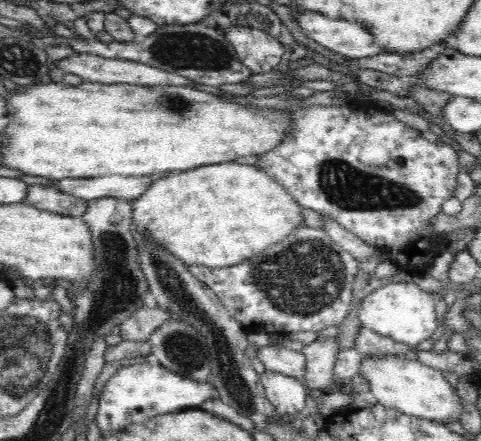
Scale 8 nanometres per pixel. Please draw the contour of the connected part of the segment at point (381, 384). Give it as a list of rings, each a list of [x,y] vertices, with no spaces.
[[[362,355],[357,374],[361,374],[370,383],[372,394],[382,406],[426,420],[460,422],[464,405],[442,371],[423,365],[417,360],[408,360],[404,355]]]

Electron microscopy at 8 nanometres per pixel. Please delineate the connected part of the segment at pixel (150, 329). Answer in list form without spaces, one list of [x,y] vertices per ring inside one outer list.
[[[144,304],[142,309],[136,310],[136,313],[120,326],[120,338],[122,341],[146,342],[152,333],[169,319],[170,313],[160,306],[148,308]]]

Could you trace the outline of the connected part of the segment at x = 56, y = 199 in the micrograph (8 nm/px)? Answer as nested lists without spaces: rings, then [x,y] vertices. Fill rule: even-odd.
[[[36,184],[28,186],[28,198],[25,204],[34,206],[39,210],[48,210],[58,215],[82,217],[86,214],[90,202],[73,195],[62,193],[53,187]]]

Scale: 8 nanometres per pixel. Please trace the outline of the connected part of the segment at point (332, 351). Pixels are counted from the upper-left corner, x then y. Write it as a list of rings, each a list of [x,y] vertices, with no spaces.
[[[336,337],[318,338],[303,345],[301,351],[306,359],[305,380],[308,389],[336,388],[338,381],[334,367],[339,350]]]

